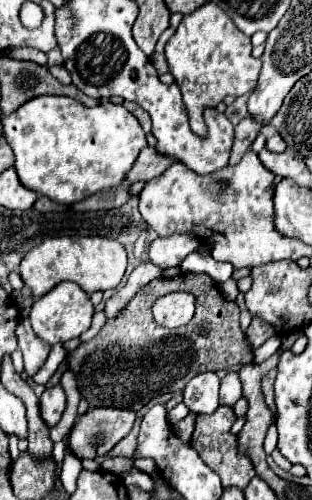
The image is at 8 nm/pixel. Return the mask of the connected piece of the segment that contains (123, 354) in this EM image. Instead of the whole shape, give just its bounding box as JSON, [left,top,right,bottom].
[69,274,253,412]

